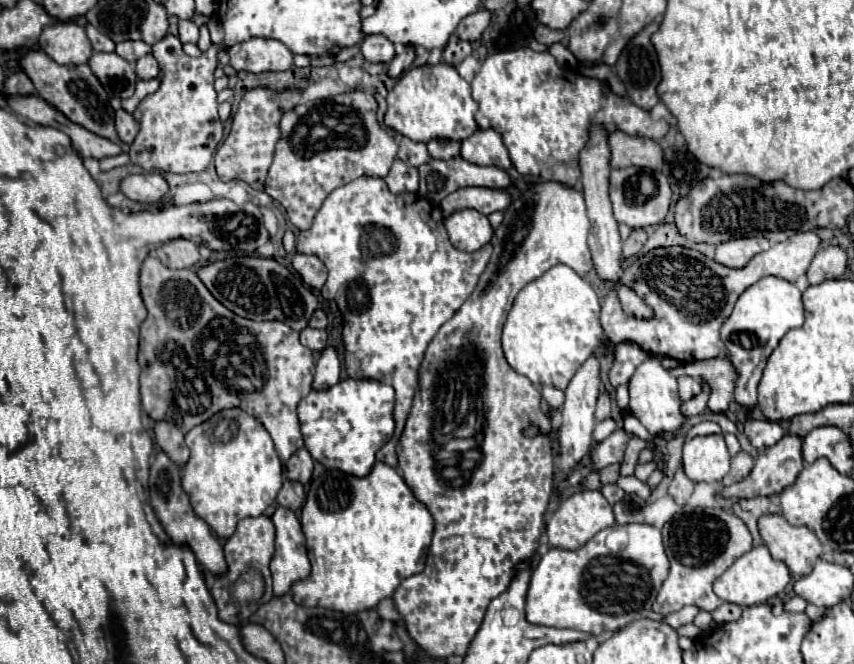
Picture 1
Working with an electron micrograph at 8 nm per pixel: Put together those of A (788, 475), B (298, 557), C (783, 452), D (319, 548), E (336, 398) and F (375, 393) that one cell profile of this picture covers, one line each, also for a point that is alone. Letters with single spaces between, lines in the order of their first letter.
A C
B
D
E F

